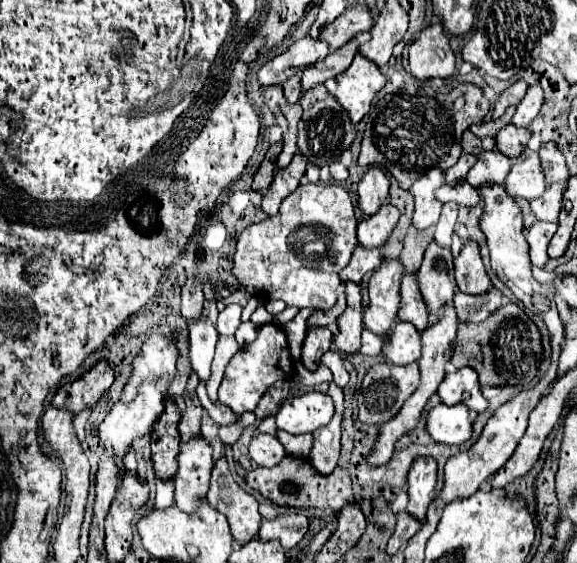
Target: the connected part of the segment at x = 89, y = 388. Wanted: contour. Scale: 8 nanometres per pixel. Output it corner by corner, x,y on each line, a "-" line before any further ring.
100,361
74,383
60,387
52,399
52,407
64,409
72,415
78,415
84,409
94,409
100,397
110,389
112,381
114,371
108,367
106,361

